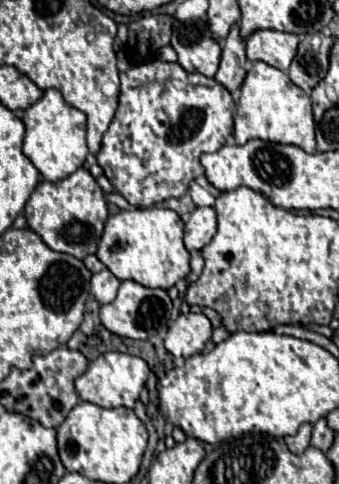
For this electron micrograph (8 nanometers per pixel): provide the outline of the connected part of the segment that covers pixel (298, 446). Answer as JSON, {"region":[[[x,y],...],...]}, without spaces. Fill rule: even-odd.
{"region":[[[303,424],[295,436],[287,436],[287,438],[285,438],[285,442],[287,442],[287,446],[289,446],[289,450],[291,450],[293,454],[303,454],[303,452],[309,448],[311,430],[313,430],[311,424]]]}

